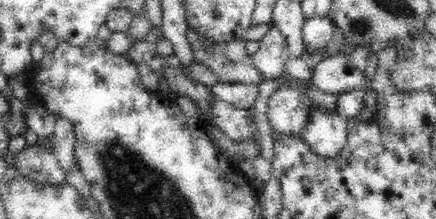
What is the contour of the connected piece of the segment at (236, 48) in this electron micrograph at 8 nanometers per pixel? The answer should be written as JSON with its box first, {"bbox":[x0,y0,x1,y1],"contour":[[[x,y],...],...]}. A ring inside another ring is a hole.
{"bbox":[186,26,264,85],"contour":[[[191,26],[187,27],[186,34],[193,50],[194,62],[207,66],[220,83],[260,85],[264,82],[264,77],[253,63],[253,56],[249,56],[245,50],[245,40],[212,44]]]}

